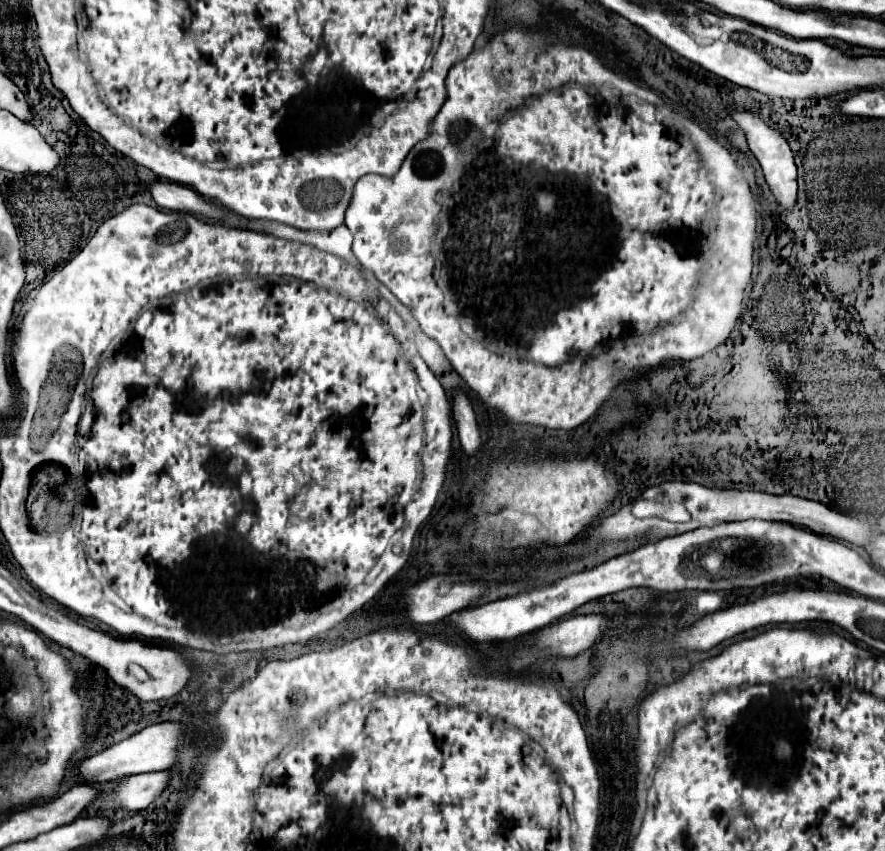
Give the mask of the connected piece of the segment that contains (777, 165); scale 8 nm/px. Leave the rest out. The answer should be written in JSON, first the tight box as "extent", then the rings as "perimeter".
{"extent":[729,109,797,211],"perimeter":[[[731,109],[729,113],[739,123],[739,127],[745,131],[749,149],[757,157],[757,161],[759,161],[759,165],[763,169],[765,181],[767,181],[771,193],[775,195],[777,203],[781,207],[785,207],[785,209],[791,211],[793,205],[795,205],[795,201],[797,201],[797,167],[793,163],[793,153],[789,149],[789,143],[783,139],[781,133],[777,133],[775,129],[771,129],[761,117],[753,115],[753,113],[747,113],[747,111],[739,111],[739,109]]]}

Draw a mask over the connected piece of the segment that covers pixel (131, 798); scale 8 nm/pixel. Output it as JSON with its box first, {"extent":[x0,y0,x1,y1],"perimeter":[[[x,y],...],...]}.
{"extent":[115,771,169,811],"perimeter":[[[157,771],[157,773],[141,773],[127,777],[115,791],[115,801],[119,807],[129,811],[141,811],[147,809],[169,785],[169,771]]]}

